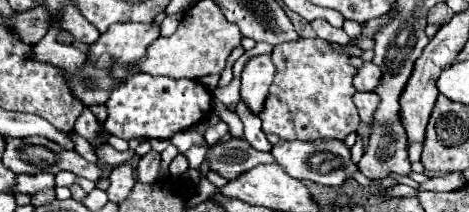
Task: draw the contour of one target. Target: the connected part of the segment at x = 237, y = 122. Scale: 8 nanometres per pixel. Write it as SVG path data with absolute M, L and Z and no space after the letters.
M213 97L213 111L220 119L225 122L230 128L230 134L235 138L243 137L243 124L235 112L231 112L228 108Z

